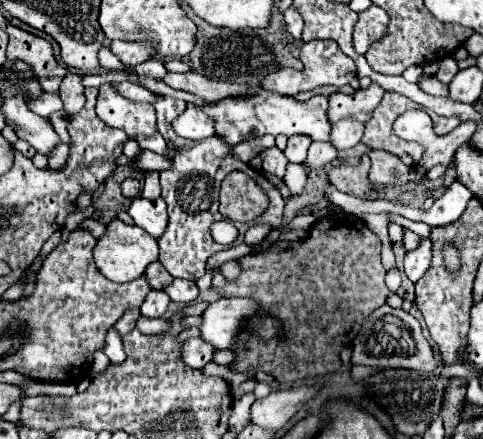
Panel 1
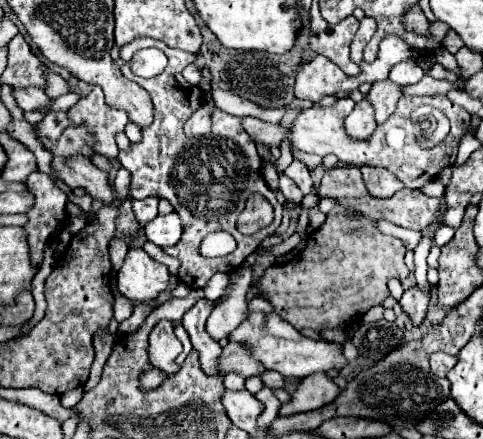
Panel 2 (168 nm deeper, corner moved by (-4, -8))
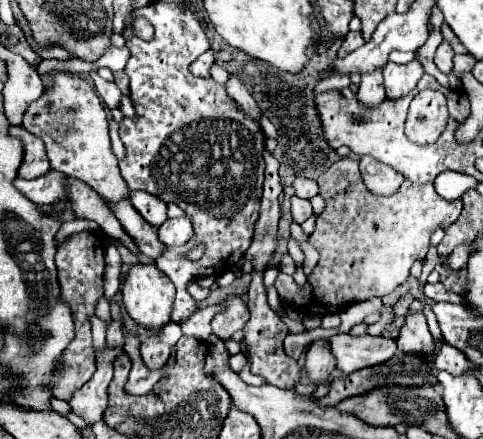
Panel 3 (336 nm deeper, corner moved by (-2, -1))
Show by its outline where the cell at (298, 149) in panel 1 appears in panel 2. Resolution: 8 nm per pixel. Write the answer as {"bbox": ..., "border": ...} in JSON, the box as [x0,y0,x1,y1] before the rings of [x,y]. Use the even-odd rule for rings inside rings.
{"bbox":[284,160,314,194],"border":[[[294,160],[294,162],[284,170],[284,174],[286,174],[290,180],[294,180],[296,186],[298,186],[304,194],[310,194],[310,192],[312,192],[312,186],[314,186],[314,184],[312,184],[312,178],[310,178],[310,172],[308,172],[306,164]]]}

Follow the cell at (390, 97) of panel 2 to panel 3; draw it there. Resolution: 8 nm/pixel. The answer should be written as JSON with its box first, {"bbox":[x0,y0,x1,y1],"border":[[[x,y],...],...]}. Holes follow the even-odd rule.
{"bbox":[382,59,424,99],"border":[[[416,59],[406,63],[406,65],[386,63],[386,67],[382,69],[386,97],[388,99],[400,99],[400,97],[408,95],[416,87],[416,83],[420,81],[422,75],[424,75],[424,69]]]}

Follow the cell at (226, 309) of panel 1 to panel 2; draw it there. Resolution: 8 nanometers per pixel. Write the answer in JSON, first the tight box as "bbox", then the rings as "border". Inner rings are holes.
{"bbox":[228,296,348,378],"border":[[[256,296],[248,302],[250,316],[228,336],[230,342],[244,342],[252,348],[252,356],[260,360],[268,370],[276,370],[284,376],[294,376],[294,378],[304,378],[314,372],[328,372],[328,370],[342,370],[348,360],[342,354],[340,344],[324,342],[324,340],[312,340],[302,336],[292,324],[282,320],[270,300],[266,296]]]}

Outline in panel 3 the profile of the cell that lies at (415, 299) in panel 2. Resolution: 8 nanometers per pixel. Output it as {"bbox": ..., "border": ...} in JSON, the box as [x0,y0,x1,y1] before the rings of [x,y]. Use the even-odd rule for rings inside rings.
{"bbox":[396,313,434,357],"border":[[[406,313],[404,325],[400,329],[400,337],[396,339],[398,349],[406,353],[426,353],[426,357],[434,357],[434,339],[428,331],[426,317],[422,313]]]}

